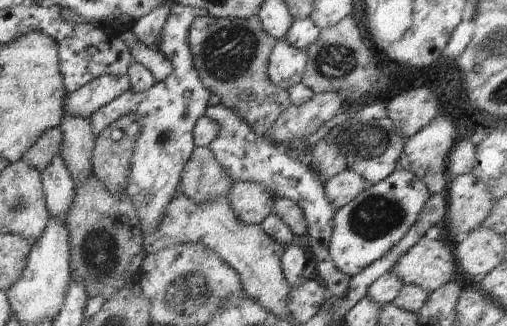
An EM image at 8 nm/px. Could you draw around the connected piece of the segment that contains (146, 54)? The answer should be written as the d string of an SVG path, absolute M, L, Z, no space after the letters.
M131 30L123 32L120 37L129 45L134 60L142 64L155 79L155 82L165 80L174 72L174 66L158 50L145 46Z

